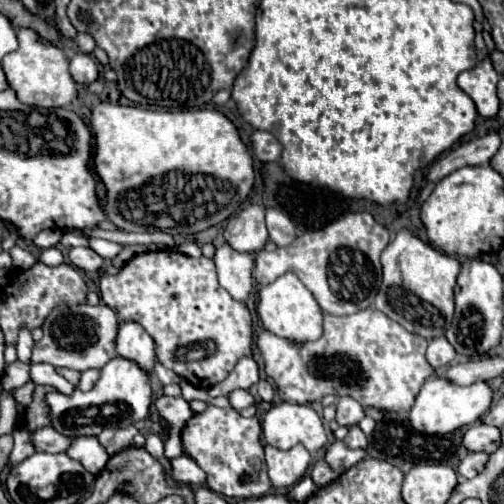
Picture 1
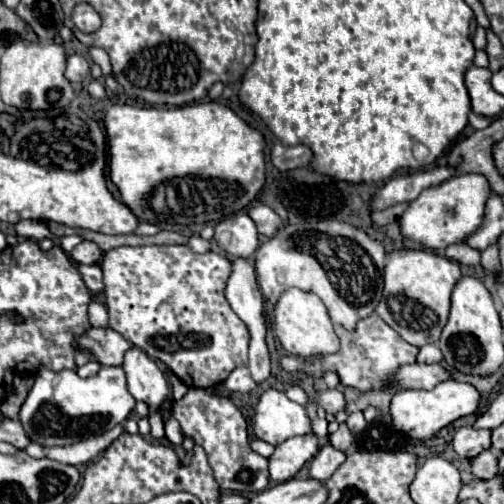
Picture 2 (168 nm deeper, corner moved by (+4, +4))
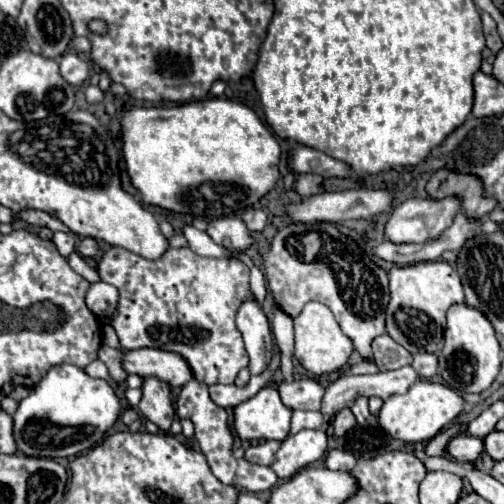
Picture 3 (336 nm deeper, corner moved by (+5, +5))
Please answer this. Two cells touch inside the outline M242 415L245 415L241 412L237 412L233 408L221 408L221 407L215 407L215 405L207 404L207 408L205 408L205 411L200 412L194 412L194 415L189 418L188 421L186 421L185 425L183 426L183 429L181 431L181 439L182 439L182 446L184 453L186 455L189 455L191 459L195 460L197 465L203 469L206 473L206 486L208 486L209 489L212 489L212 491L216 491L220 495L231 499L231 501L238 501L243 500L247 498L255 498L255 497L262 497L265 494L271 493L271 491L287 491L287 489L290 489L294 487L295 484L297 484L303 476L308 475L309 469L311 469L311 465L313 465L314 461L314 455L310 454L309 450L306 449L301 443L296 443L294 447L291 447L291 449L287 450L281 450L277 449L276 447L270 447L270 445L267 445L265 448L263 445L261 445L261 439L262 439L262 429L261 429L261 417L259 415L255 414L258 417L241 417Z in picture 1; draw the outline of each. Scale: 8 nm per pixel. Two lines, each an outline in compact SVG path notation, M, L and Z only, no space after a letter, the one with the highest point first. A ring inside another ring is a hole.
M207 404L205 411L194 412L194 415L186 421L180 435L184 453L195 460L197 465L205 471L205 485L231 501L262 497L273 491L266 459L264 459L264 446L261 445L261 417L257 414L255 415L258 417L241 417L242 415L245 414L233 408L223 409Z
M301 443L287 450L267 445L264 459L268 468L269 479L275 491L287 491L294 487L303 476L308 475L313 465L314 455L310 454Z

